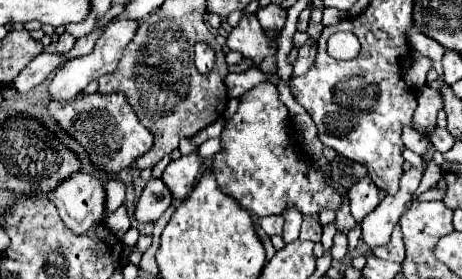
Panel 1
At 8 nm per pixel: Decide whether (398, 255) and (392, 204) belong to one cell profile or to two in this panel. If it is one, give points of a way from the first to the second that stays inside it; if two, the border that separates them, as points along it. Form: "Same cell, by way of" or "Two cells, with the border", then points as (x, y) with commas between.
Two cells, with the border (372, 250), (375, 247), (382, 247), (388, 245), (391, 235), (393, 234), (394, 228), (396, 228), (398, 224)

